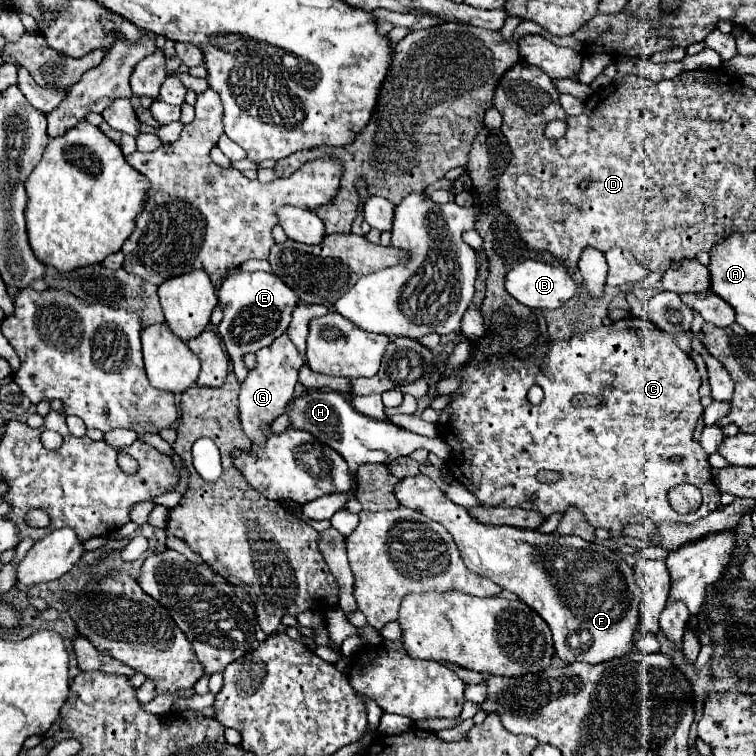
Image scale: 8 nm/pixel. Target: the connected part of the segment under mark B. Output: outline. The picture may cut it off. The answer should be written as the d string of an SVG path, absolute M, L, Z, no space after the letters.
M526 260L518 266L514 266L506 274L506 290L520 304L524 304L532 310L554 310L554 308L560 308L566 300L570 300L578 292L578 286L564 266L546 264L546 262L538 262L538 260Z

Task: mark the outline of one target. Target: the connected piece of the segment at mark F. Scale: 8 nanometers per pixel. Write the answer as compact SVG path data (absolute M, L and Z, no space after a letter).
M416 474L400 480L396 486L396 498L402 506L420 510L428 518L442 524L452 534L466 568L470 568L480 576L490 578L504 590L514 592L522 602L526 602L532 610L536 610L550 626L554 634L554 650L564 662L602 664L612 658L628 654L636 646L634 640L638 630L640 588L634 580L634 570L620 558L620 554L608 550L606 546L586 542L578 536L562 536L556 532L544 534L538 530L524 530L514 526L482 524L474 520L466 508L454 504L426 474Z

